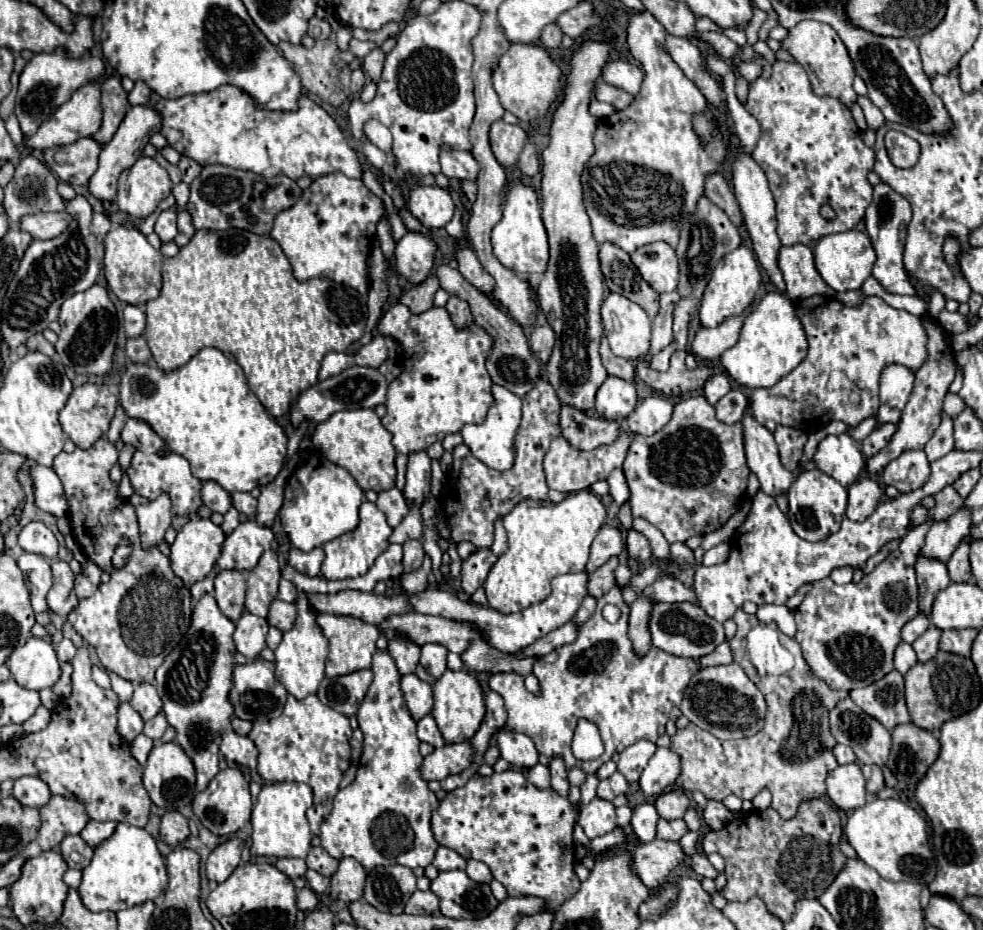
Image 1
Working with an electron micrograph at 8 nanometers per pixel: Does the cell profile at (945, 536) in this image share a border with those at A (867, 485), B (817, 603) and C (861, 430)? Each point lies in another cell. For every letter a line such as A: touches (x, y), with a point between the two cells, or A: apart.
A: apart
B: touches (925, 538)
C: apart

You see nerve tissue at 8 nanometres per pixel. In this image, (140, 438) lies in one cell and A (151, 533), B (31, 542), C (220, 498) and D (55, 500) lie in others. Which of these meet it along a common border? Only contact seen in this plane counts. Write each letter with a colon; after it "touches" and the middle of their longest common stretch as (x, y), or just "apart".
A: touches (168, 498)
B: apart
C: touches (200, 493)
D: apart

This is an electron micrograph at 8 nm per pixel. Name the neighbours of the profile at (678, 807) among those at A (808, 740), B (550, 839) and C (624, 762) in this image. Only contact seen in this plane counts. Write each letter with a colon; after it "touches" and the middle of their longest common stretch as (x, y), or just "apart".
A: touches (683, 789)
B: apart
C: apart

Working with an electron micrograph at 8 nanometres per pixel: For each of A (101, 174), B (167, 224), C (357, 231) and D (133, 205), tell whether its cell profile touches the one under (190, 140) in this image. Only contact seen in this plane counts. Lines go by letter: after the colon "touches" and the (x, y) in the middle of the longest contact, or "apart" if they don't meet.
A: touches (158, 114)
B: apart
C: touches (338, 172)
D: apart

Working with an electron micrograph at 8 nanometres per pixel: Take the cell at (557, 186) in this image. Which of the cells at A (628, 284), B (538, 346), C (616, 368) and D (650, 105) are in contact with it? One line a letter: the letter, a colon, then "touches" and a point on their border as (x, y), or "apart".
A: touches (600, 267)
B: touches (554, 341)
C: touches (600, 357)
D: touches (581, 186)

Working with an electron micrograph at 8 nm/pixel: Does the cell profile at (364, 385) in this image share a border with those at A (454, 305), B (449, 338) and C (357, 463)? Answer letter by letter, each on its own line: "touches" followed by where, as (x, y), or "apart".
A: apart
B: touches (386, 393)
C: touches (342, 410)

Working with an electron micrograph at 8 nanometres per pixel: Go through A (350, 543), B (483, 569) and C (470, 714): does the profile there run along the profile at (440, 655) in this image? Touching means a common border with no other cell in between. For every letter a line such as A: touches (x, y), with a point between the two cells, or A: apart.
A: apart
B: apart
C: touches (441, 674)

